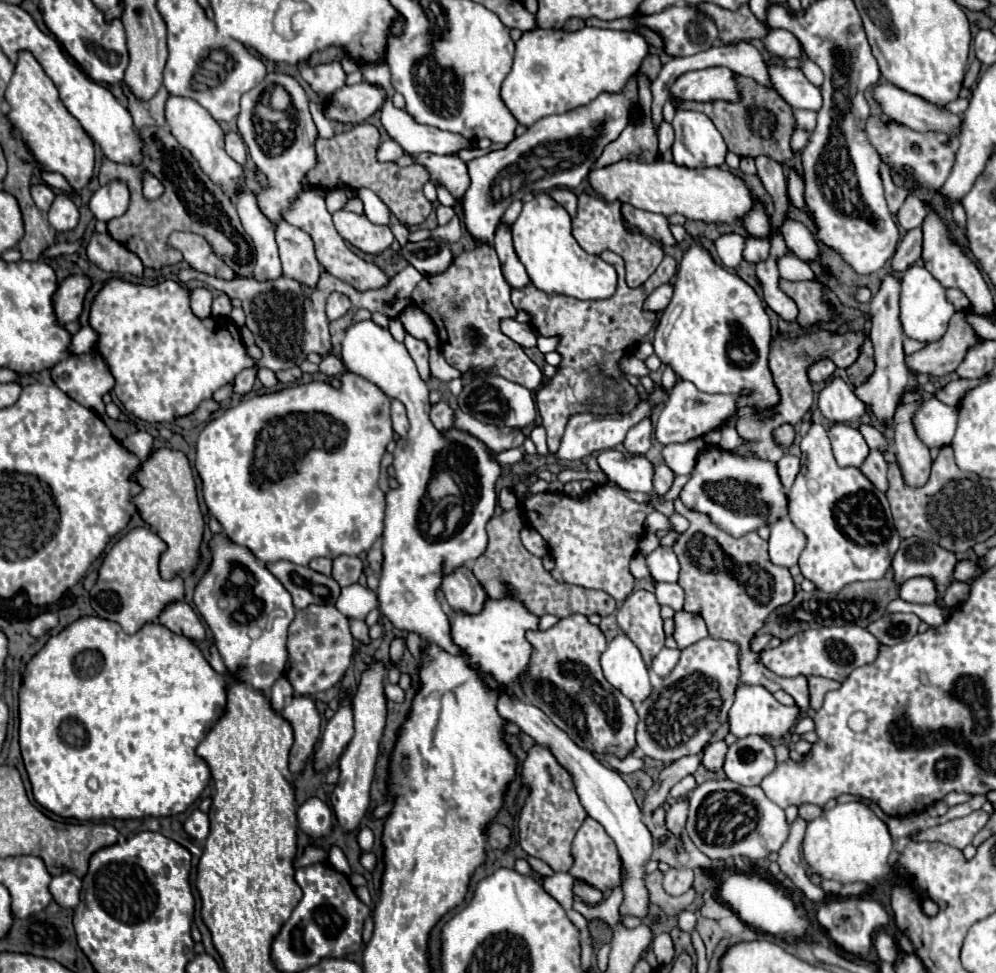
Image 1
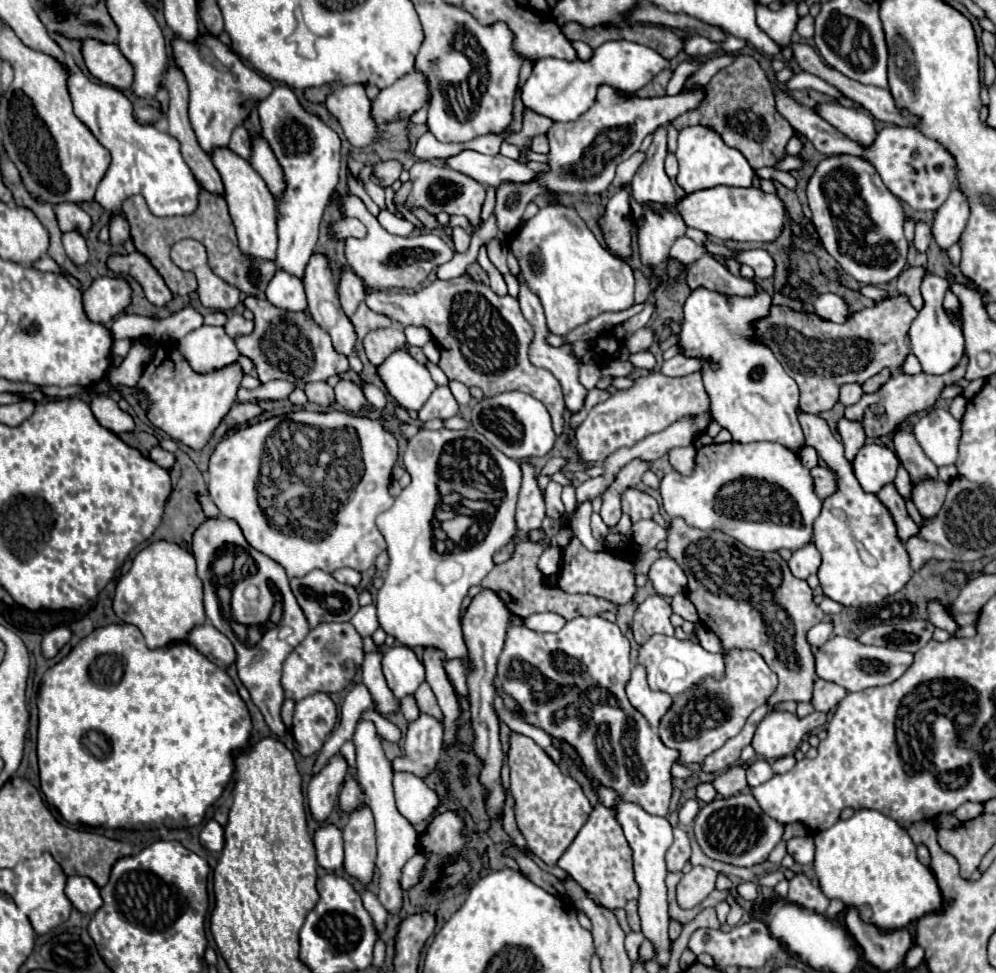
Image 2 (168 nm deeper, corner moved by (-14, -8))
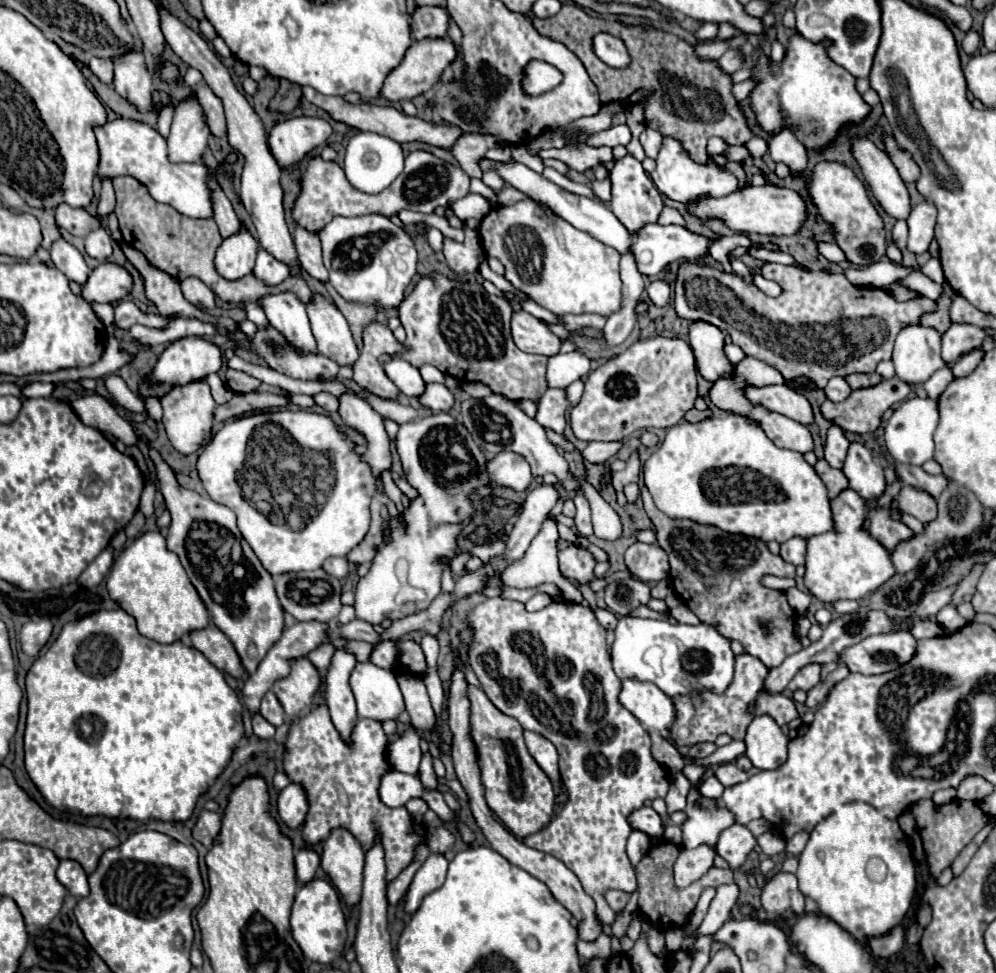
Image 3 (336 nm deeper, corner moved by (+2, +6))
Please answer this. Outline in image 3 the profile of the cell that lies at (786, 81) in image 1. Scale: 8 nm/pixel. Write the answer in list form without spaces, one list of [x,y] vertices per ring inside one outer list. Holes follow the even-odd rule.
[[[854,138],[852,152],[876,202],[894,220],[906,220],[912,210],[910,194],[890,156],[878,150],[868,138]]]

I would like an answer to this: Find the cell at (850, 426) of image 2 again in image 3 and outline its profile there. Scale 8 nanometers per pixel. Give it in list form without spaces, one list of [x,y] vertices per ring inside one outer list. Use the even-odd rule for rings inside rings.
[[[832,424],[832,428],[828,430],[828,436],[826,436],[826,446],[824,446],[824,458],[828,460],[828,464],[832,468],[838,468],[838,470],[842,468],[848,446],[850,446],[850,442],[846,440],[844,432],[840,432],[840,428],[836,428],[836,424]]]

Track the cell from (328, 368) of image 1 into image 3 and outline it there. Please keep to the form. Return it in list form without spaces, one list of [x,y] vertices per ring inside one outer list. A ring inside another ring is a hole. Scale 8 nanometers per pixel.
[[[342,394],[340,398],[340,418],[346,426],[360,432],[368,446],[366,452],[360,456],[364,464],[372,470],[376,490],[384,492],[382,472],[392,470],[392,452],[390,452],[390,440],[384,430],[384,420],[378,416],[372,406],[354,394]]]

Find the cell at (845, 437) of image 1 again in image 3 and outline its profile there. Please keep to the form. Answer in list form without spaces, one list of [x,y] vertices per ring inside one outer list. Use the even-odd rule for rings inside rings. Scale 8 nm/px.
[[[858,442],[850,444],[842,472],[848,478],[850,488],[858,492],[864,500],[874,500],[886,490],[886,478],[882,466],[878,466],[872,460],[870,450]]]

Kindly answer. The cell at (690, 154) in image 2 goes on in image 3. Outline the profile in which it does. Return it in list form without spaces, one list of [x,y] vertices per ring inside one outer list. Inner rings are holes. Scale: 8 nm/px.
[[[664,138],[662,150],[656,156],[656,170],[650,174],[650,178],[660,194],[668,196],[674,202],[682,202],[686,206],[692,202],[698,202],[700,198],[722,198],[722,196],[728,196],[738,190],[738,182],[728,170],[722,172],[712,162],[708,166],[696,164],[688,156],[688,152],[684,152],[680,142],[672,140],[672,138]]]

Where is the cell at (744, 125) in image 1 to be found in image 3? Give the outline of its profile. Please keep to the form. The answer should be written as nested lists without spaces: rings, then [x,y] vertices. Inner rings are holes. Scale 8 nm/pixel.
[[[564,4],[552,20],[538,20],[534,12],[526,12],[526,16],[532,20],[538,34],[562,42],[580,58],[598,88],[602,104],[628,100],[634,92],[644,90],[644,98],[640,100],[640,104],[644,104],[644,124],[658,130],[662,136],[680,140],[692,160],[704,158],[704,138],[718,136],[726,144],[746,144],[754,136],[738,104],[732,100],[730,76],[720,72],[716,62],[698,60],[694,48],[678,36],[654,30],[652,26],[626,26],[622,22],[594,18],[576,4]],[[600,32],[612,34],[624,42],[632,58],[626,68],[616,70],[598,60],[592,50],[592,38]]]

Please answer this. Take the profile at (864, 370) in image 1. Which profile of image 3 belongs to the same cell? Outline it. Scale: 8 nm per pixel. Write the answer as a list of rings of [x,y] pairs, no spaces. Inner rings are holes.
[[[852,374],[852,376],[846,376],[846,382],[850,384],[852,390],[858,390],[858,388],[870,388],[870,386],[876,386],[882,382],[882,378],[878,374]]]

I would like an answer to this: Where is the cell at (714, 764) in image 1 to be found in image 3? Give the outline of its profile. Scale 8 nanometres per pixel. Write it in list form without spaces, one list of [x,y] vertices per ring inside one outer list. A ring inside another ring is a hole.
[[[732,762],[730,764],[720,764],[714,774],[722,782],[722,786],[734,786],[734,784],[744,782],[748,778],[748,774],[742,772],[742,770],[738,770]]]

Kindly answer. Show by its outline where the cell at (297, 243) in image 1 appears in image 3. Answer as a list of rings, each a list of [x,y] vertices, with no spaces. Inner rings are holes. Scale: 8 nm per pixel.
[[[314,296],[306,310],[312,334],[318,342],[318,352],[338,362],[338,366],[352,368],[358,360],[358,348],[342,312],[336,306],[330,306],[322,296]]]

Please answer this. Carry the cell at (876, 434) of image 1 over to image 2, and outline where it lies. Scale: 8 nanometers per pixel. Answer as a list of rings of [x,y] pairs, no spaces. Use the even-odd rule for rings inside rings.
[[[902,464],[898,466],[898,474],[896,474],[894,484],[896,484],[898,492],[900,492],[904,498],[906,498],[906,496],[910,496],[910,474],[906,472],[906,468],[904,468]]]

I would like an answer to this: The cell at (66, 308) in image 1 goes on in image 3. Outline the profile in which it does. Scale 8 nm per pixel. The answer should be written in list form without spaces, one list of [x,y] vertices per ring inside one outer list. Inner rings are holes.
[[[102,262],[90,274],[88,282],[82,286],[82,296],[86,302],[118,302],[126,298],[132,290],[132,276],[126,268]]]

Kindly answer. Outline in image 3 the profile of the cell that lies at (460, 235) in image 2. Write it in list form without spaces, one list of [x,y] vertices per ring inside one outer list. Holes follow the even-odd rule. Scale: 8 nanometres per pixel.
[[[465,228],[465,241],[454,242],[454,240],[444,240],[444,256],[452,272],[456,274],[472,274],[478,272],[480,262],[482,262],[482,246],[477,230]]]

